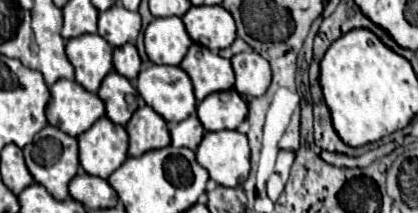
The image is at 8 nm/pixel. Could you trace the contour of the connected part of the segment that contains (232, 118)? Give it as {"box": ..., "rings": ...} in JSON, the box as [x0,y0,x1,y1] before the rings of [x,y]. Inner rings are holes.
{"box":[197,89,247,131],"rings":[[[235,89],[213,93],[197,105],[197,117],[207,131],[237,129],[247,117],[247,101]]]}

